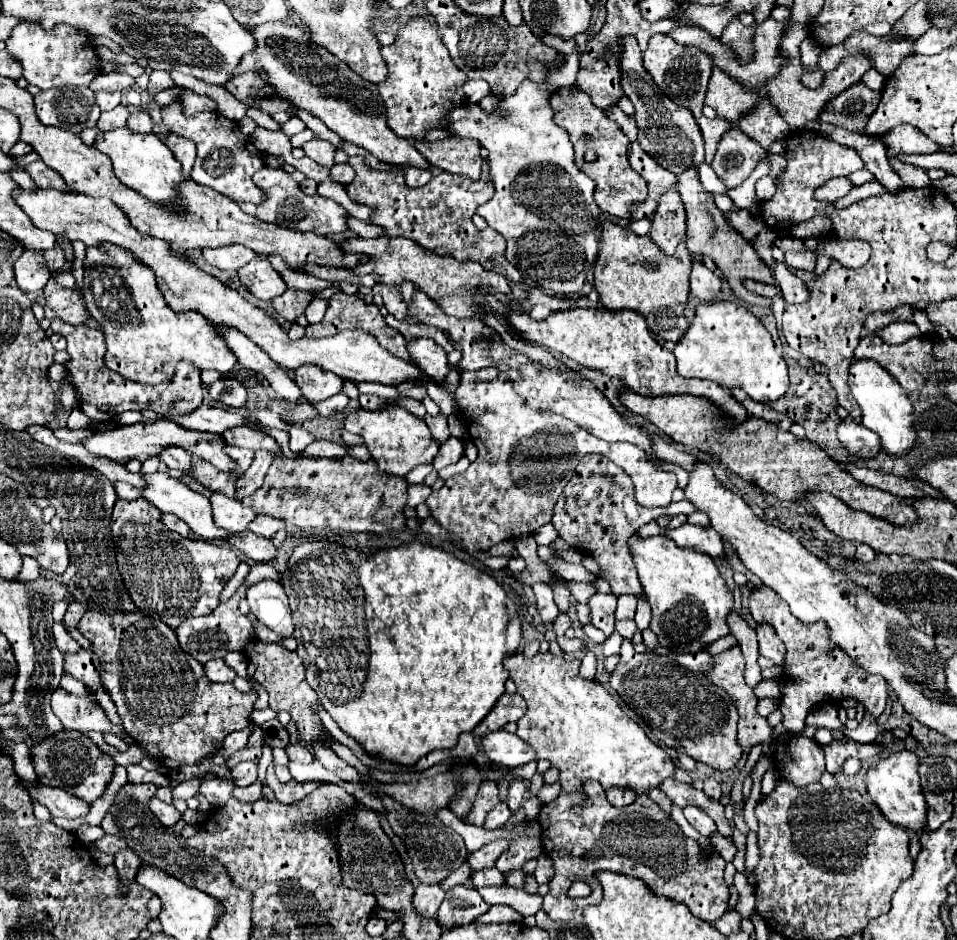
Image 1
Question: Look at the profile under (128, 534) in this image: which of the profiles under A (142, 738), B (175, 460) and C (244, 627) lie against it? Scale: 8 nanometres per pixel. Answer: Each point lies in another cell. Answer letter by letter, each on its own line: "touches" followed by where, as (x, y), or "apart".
A: touches (157, 617)
B: apart
C: touches (197, 616)

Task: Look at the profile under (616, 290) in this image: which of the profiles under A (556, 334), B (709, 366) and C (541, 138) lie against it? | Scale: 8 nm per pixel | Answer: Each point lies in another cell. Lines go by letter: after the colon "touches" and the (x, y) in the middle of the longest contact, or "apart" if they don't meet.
A: touches (641, 315)
B: touches (683, 333)
C: touches (598, 245)

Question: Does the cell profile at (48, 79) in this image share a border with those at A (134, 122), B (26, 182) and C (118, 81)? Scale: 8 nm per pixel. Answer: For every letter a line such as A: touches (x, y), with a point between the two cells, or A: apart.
A: apart
B: apart
C: touches (93, 78)

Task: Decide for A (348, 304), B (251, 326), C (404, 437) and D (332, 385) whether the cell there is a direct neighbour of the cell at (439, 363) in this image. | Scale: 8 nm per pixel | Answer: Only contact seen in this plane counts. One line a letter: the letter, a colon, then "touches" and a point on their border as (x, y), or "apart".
A: touches (408, 351)
B: touches (418, 366)
C: apart
D: apart

